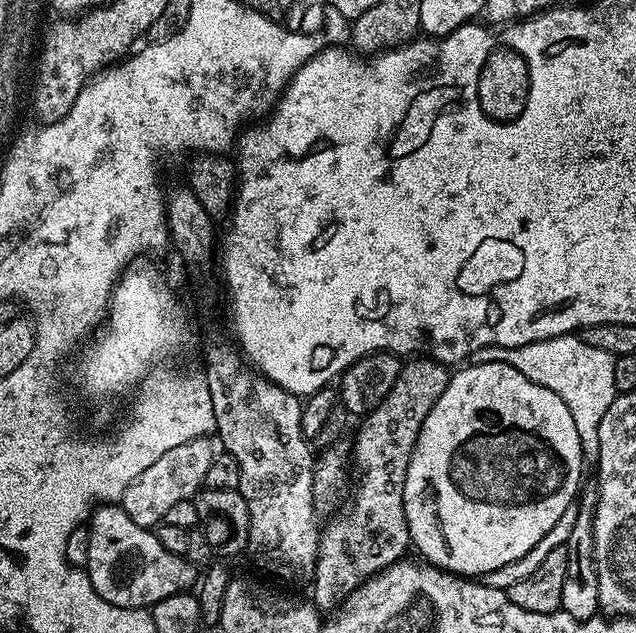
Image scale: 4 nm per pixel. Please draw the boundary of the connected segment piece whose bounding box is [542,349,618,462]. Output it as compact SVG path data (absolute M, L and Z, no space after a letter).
M606 350L592 352L592 356L568 356L568 364L556 364L556 380L544 380L542 386L554 390L574 417L574 427L578 430L578 442L582 446L585 461L596 462L600 458L598 442L598 426L606 410L610 410L610 402L617 398L614 386L614 362L616 357Z

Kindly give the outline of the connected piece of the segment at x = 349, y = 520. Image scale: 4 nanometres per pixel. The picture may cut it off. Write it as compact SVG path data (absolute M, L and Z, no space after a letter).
M431 358L409 359L401 367L398 382L394 382L390 394L386 394L380 405L359 421L356 468L360 471L360 485L356 488L356 501L341 520L323 525L316 574L310 581L311 599L321 613L328 614L339 608L355 588L396 561L405 559L407 552L404 551L410 548L404 509L406 470L422 422L426 422L426 414L434 410L434 402L442 398L449 375L445 365Z

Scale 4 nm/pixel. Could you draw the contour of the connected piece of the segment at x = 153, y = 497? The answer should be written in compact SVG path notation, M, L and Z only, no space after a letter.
M196 436L190 442L182 442L182 446L174 446L174 450L166 450L166 454L162 454L162 458L154 462L154 466L146 466L146 470L142 470L142 474L138 474L138 478L134 478L130 486L126 486L118 504L127 514L129 521L135 527L136 524L140 527L137 529L155 529L163 521L170 506L175 506L183 499L193 499L196 493L205 487L204 479L214 457L210 441L208 436Z

